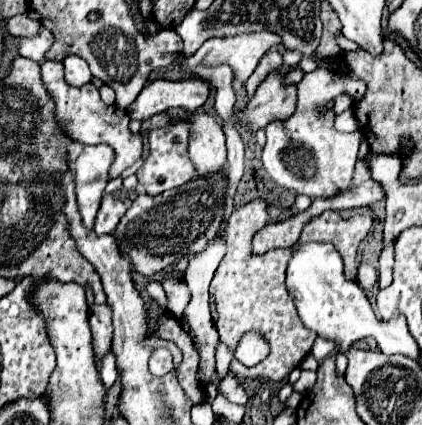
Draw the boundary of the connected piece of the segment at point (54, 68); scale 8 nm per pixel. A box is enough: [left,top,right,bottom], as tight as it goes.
[40,60,142,178]

